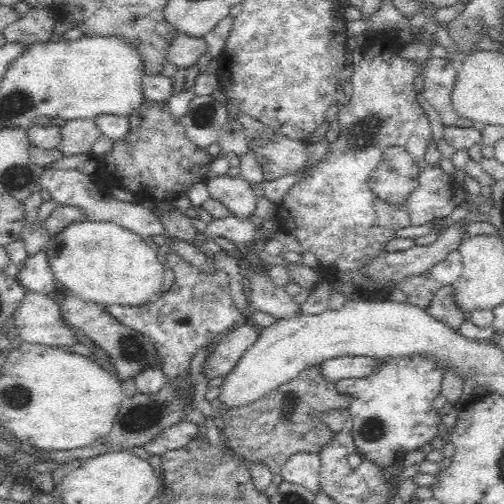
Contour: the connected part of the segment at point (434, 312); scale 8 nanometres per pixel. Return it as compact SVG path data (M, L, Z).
M454 284L444 285L434 296L425 312L438 322L444 323L448 328L458 331L461 324L466 321L463 311L454 299Z

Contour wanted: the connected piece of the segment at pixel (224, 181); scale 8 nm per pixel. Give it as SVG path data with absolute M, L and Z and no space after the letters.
M228 175L206 179L210 198L226 206L233 216L249 218L255 214L257 196L246 180Z

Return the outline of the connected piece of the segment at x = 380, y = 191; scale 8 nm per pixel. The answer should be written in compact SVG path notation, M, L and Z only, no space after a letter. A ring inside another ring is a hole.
M389 146L369 178L374 197L391 206L404 204L418 188L419 168L402 146Z

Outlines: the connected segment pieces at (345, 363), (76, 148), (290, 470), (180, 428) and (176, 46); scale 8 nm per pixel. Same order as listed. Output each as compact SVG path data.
M348 355L340 358L331 358L317 364L321 375L329 381L336 382L342 379L355 379L371 375L381 362L374 357Z
M71 120L60 123L60 142L58 149L63 156L72 154L91 154L92 146L101 130L92 120Z
M299 452L285 463L281 476L290 484L297 484L309 490L314 496L321 490L319 473L321 461L319 453Z
M182 421L161 430L150 442L143 444L146 452L152 456L162 456L171 450L186 446L198 436L199 426L193 422Z
M178 35L172 39L167 48L167 60L177 69L187 69L194 66L201 54L207 52L203 37L196 38Z

